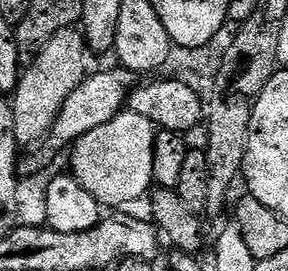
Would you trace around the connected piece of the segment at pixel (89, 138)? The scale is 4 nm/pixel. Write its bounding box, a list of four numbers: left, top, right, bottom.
[71,111,155,211]

